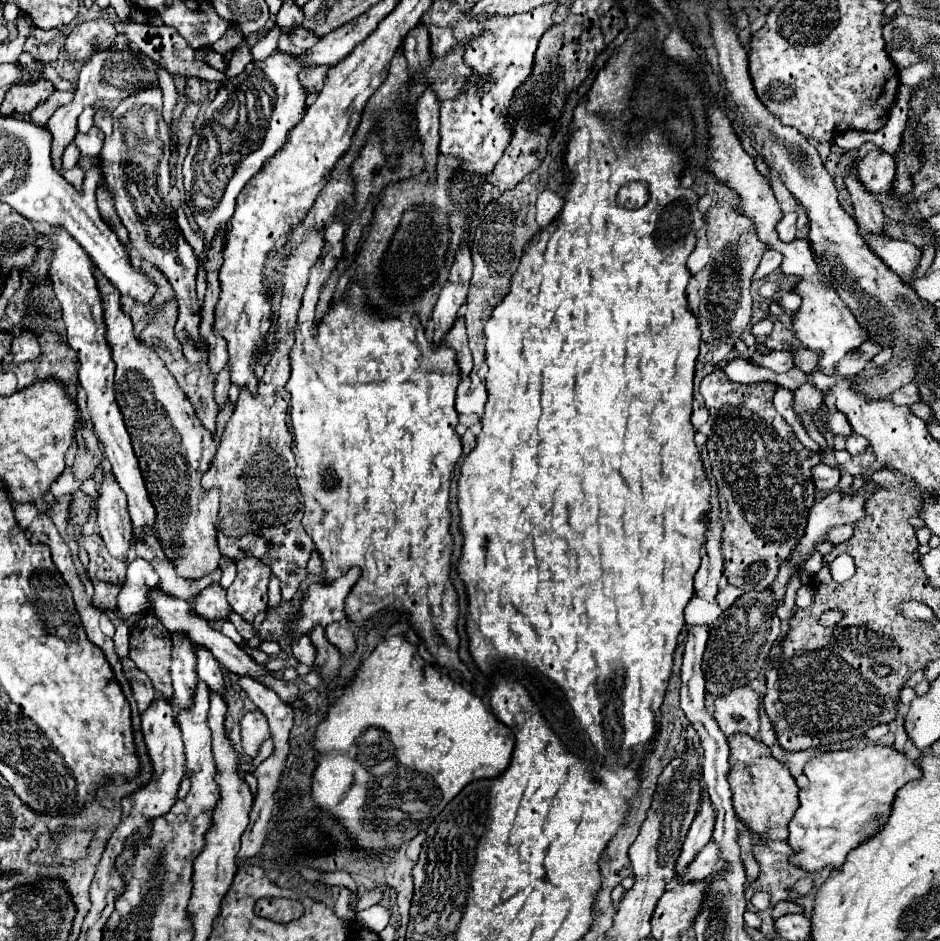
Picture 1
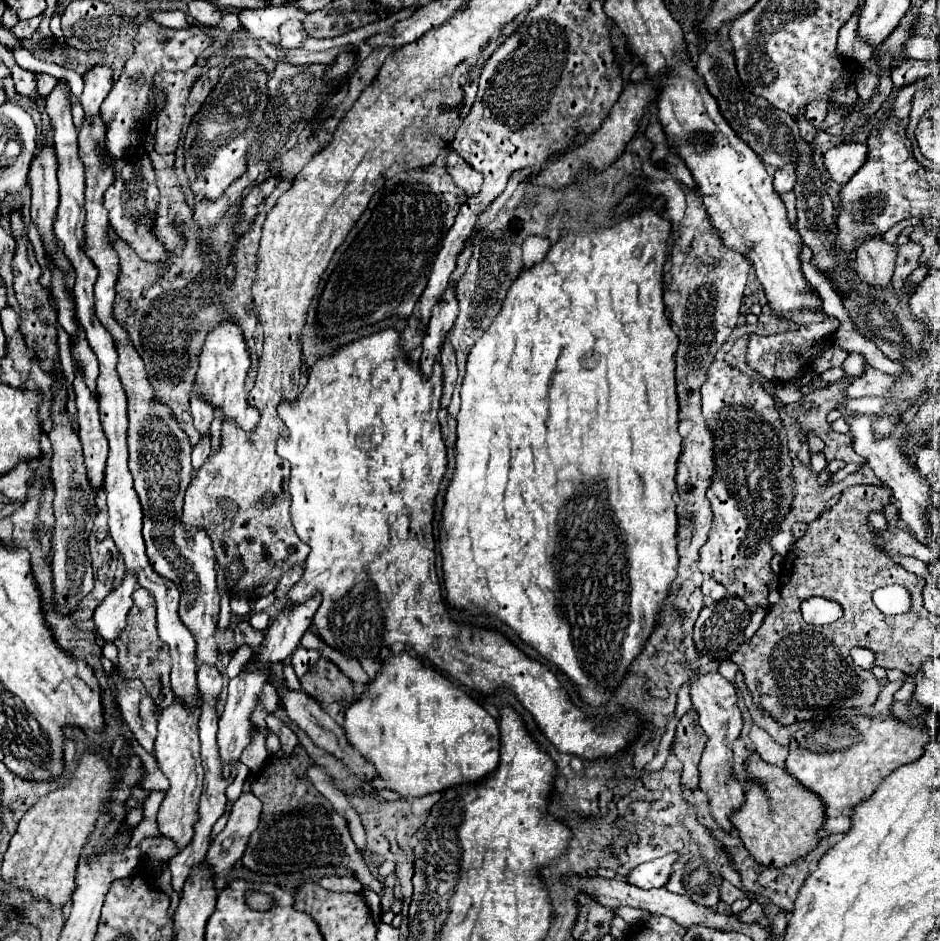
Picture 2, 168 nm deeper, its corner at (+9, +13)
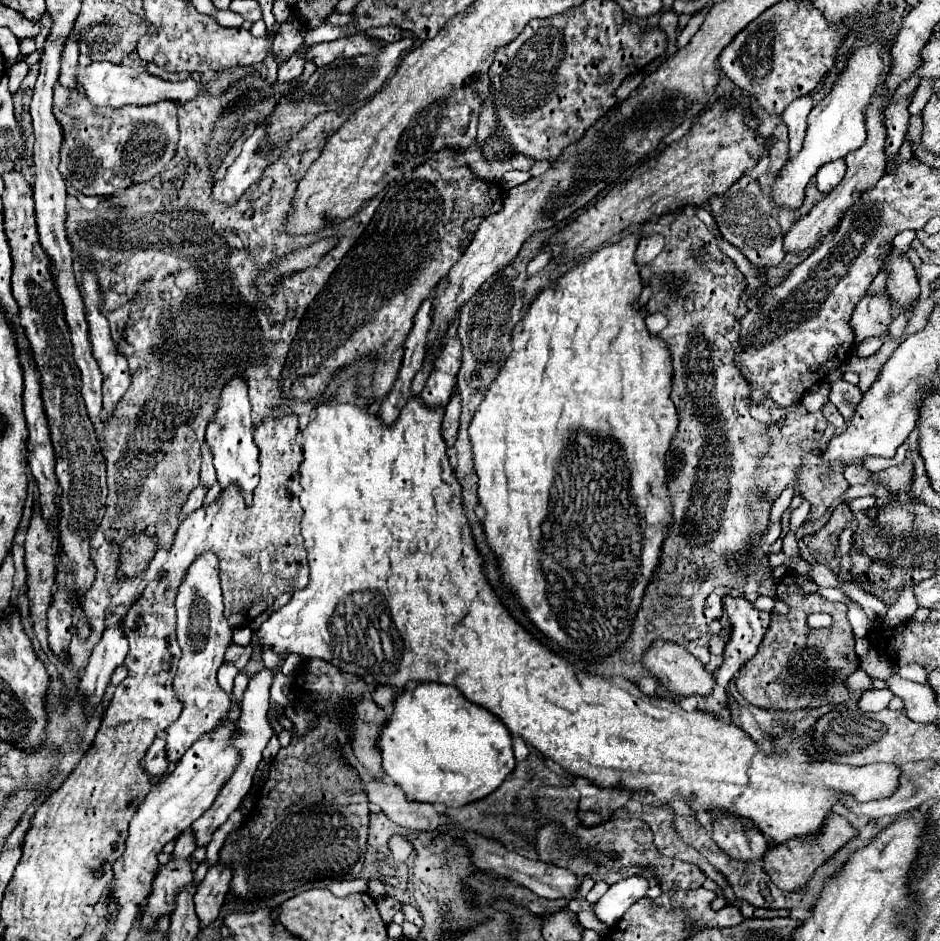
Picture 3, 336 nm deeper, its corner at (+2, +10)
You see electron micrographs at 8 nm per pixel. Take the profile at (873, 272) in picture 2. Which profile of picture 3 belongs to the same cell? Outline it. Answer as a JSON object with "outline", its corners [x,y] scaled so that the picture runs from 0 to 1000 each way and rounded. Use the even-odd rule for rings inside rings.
{"outline":[[[939,310],[937,315],[920,312],[914,319],[914,323],[905,336],[910,363],[918,363],[924,357],[941,355],[950,340],[950,332],[952,332],[950,325],[952,325],[952,321],[948,319],[948,315],[944,310]]]}

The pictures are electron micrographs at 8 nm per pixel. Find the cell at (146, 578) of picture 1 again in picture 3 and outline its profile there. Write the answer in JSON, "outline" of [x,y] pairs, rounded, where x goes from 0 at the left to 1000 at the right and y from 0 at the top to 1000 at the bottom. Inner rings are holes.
{"outline":[[[131,659],[120,665],[114,665],[107,680],[103,682],[103,687],[95,699],[95,706],[90,710],[90,716],[84,725],[86,735],[93,740],[93,744],[97,748],[103,748],[110,744],[116,721],[118,721],[120,712],[127,706],[131,706],[135,691],[137,691],[137,680],[131,670]]]}

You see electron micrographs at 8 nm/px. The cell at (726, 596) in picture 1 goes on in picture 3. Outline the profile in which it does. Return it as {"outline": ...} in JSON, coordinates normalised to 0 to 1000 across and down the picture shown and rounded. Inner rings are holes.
{"outline":[[[756,629],[752,633],[752,640],[750,640],[750,655],[752,659],[763,659],[765,655],[769,652],[769,640],[767,640],[767,633],[763,629]]]}

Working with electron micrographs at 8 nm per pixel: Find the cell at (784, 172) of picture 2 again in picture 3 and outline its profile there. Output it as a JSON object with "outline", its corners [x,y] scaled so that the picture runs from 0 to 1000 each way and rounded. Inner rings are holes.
{"outline":[[[861,102],[848,104],[846,108],[839,111],[839,115],[833,119],[833,128],[839,136],[839,168],[852,162],[854,155],[854,147],[856,147],[856,138],[859,138],[859,123],[865,115],[865,108]]]}

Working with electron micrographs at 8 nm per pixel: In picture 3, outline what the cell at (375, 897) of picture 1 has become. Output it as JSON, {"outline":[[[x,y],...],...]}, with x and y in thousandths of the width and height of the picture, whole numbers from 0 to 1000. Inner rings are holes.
{"outline":[[[424,886],[415,891],[414,899],[416,899],[418,913],[422,918],[432,916],[439,904],[437,896]]]}

